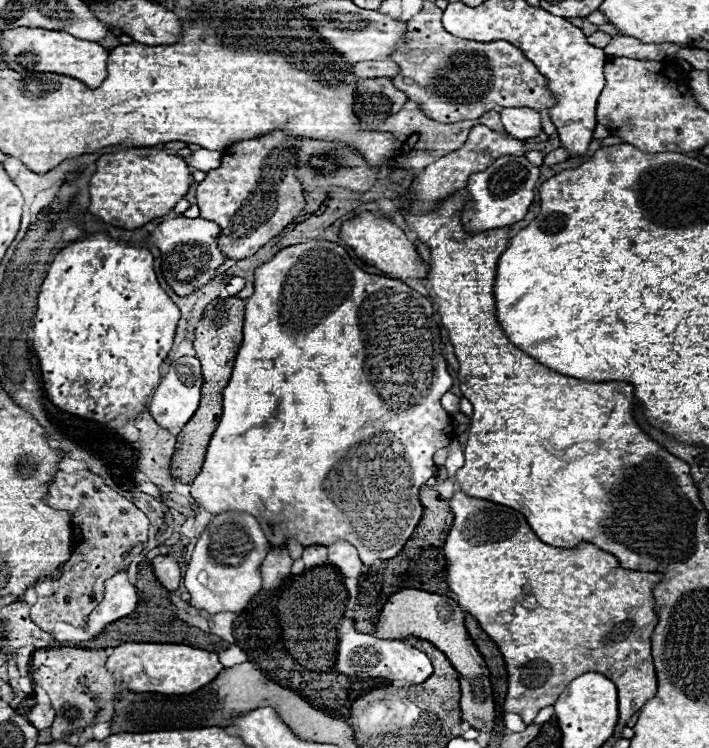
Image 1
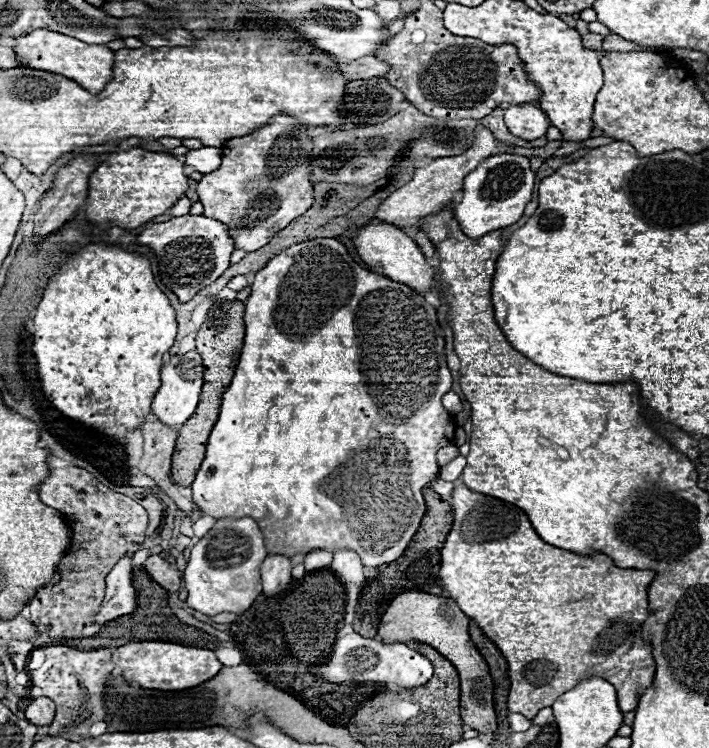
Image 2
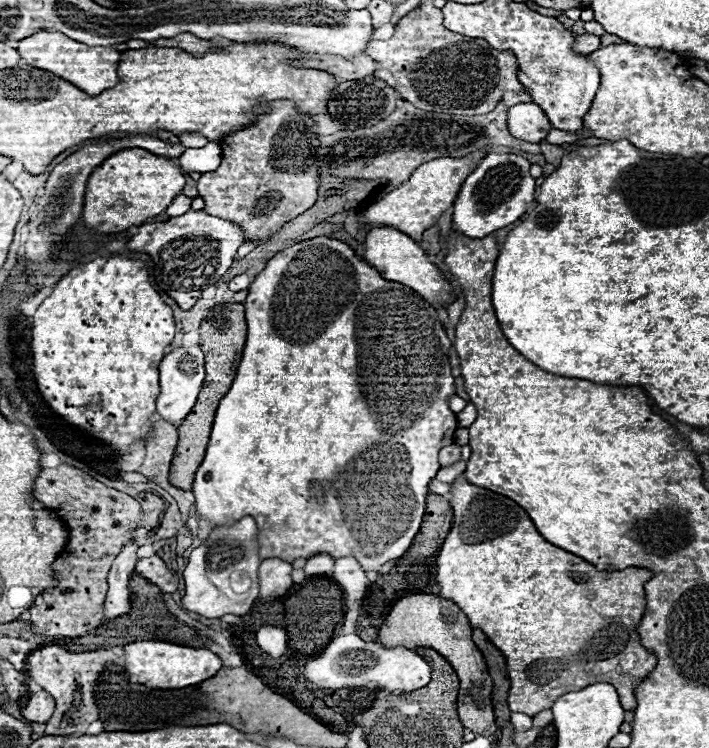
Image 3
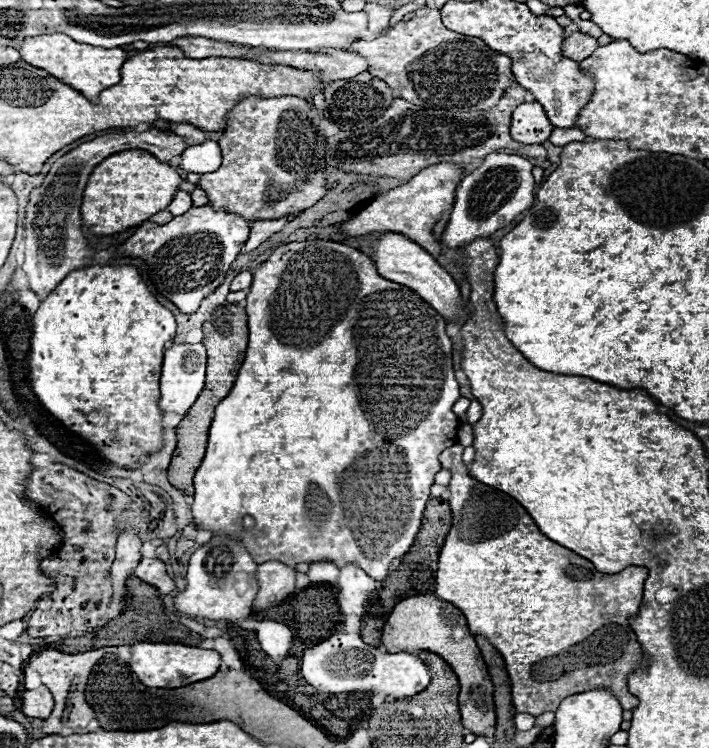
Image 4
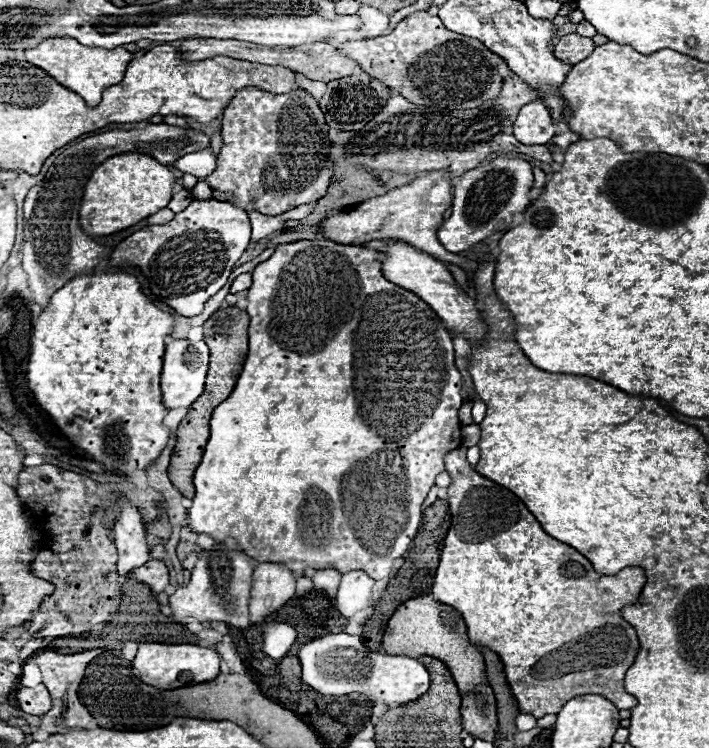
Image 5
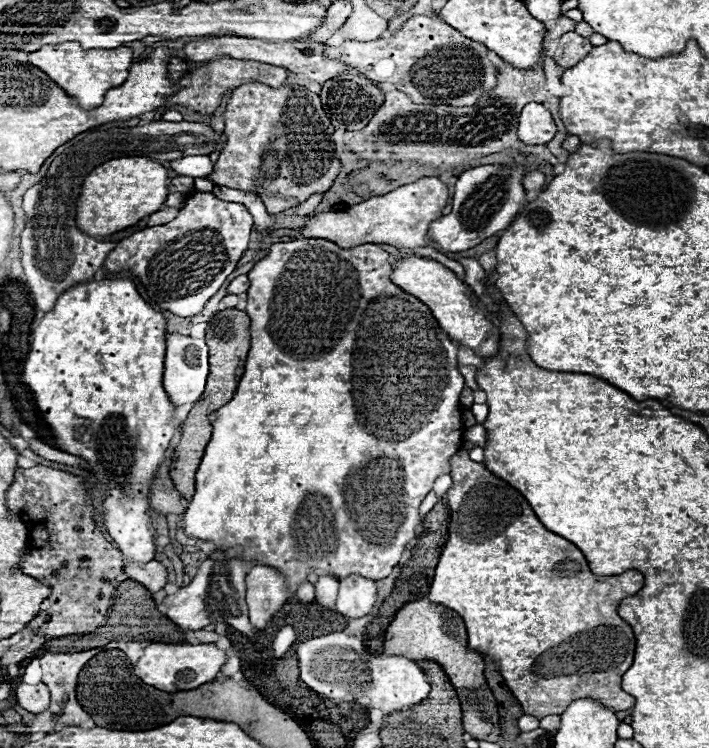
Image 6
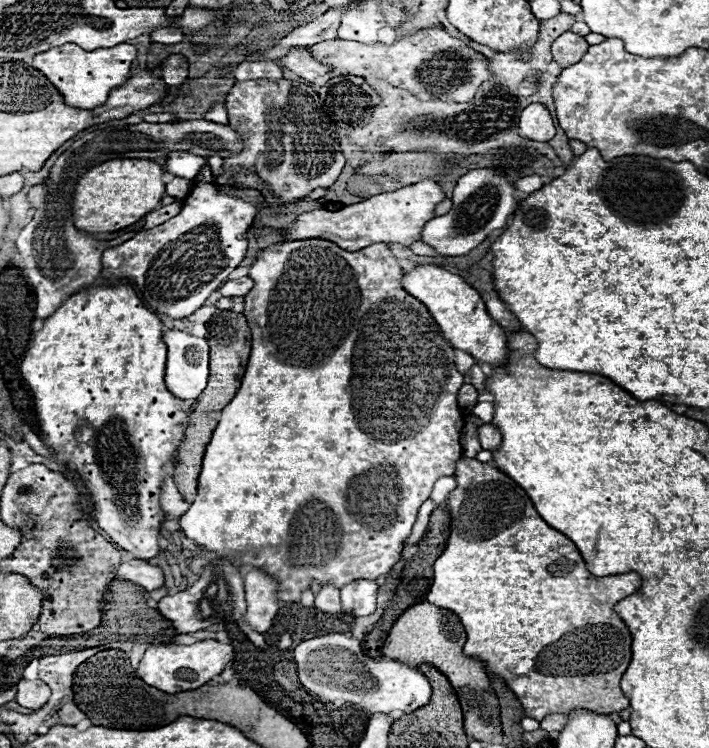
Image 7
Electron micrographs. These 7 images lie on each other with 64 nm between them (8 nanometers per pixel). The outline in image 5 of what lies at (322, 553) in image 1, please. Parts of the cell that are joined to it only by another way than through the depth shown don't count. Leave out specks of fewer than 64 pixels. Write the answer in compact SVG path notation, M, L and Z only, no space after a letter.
M316 570L312 582L314 582L314 588L320 592L320 594L326 594L326 598L334 600L334 594L338 590L338 582L340 582L340 576L336 570Z

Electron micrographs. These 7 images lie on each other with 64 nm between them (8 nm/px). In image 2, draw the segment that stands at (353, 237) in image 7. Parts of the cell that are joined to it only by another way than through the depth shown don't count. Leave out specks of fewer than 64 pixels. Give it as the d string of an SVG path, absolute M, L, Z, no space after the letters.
M478 126L474 132L474 144L472 148L468 148L464 154L458 156L444 156L444 158L436 158L430 164L416 168L412 180L408 184L404 184L402 188L398 188L396 192L392 192L374 212L374 218L380 222L388 222L394 224L398 228L406 228L406 230L418 230L420 224L424 222L426 216L430 214L438 214L442 208L450 206L454 200L454 194L462 190L464 178L466 174L470 174L472 170L476 170L476 166L486 160L492 154L498 152L512 152L514 146L504 146L500 144L484 126Z

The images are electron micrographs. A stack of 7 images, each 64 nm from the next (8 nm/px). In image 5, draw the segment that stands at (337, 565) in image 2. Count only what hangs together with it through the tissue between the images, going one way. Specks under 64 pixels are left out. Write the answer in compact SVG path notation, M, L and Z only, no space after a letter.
M352 570L342 574L338 596L336 596L336 608L342 616L350 618L362 610L368 610L372 606L372 586L374 580L368 578L360 570Z

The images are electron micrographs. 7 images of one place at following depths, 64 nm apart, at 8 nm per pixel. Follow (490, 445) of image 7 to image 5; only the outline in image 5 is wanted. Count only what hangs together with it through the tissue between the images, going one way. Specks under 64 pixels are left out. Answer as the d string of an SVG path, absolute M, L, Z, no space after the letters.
M470 424L462 428L462 446L470 448L476 446L480 442L480 426L478 424Z

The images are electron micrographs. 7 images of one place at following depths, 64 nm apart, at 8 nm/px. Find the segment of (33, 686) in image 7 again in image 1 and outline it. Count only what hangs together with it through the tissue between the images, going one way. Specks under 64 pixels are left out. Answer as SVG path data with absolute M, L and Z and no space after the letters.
M36 704L30 708L30 712L26 714L26 718L38 728L38 730L44 730L44 728L50 728L52 722L54 722L54 708L50 704Z

